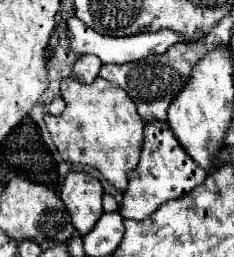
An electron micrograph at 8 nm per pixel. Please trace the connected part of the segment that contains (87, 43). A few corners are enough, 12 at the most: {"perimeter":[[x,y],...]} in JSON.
{"perimeter":[[71,18],[71,50],[103,64],[125,64],[189,42],[161,28],[139,36],[103,36]]}

